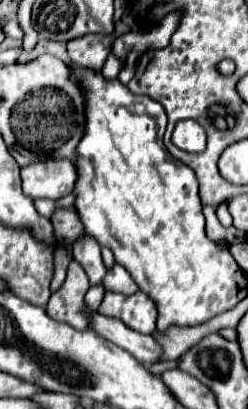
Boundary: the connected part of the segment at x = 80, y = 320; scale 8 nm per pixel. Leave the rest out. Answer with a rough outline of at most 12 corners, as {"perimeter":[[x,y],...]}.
{"perimeter":[[72,260],[46,313],[76,330],[88,328],[82,308],[90,282]]}

